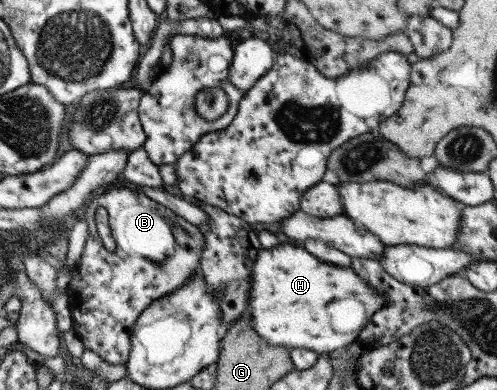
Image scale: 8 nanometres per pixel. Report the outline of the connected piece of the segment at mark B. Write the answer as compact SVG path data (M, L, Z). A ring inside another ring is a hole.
M112 188L92 198L84 210L84 220L88 236L67 288L71 330L81 339L83 350L92 350L108 364L125 364L130 332L138 314L154 300L184 286L194 272L201 272L202 230L144 193L126 188ZM98 206L107 211L110 233L116 243L114 252L104 249L96 233L94 211Z

